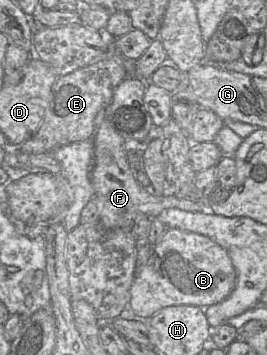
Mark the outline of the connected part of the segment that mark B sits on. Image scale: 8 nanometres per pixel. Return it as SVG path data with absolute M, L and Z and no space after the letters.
M166 228L161 240L152 246L147 263L136 272L130 288L128 308L140 320L148 320L168 306L209 307L229 296L235 288L236 278L230 256L209 237L177 228Z

